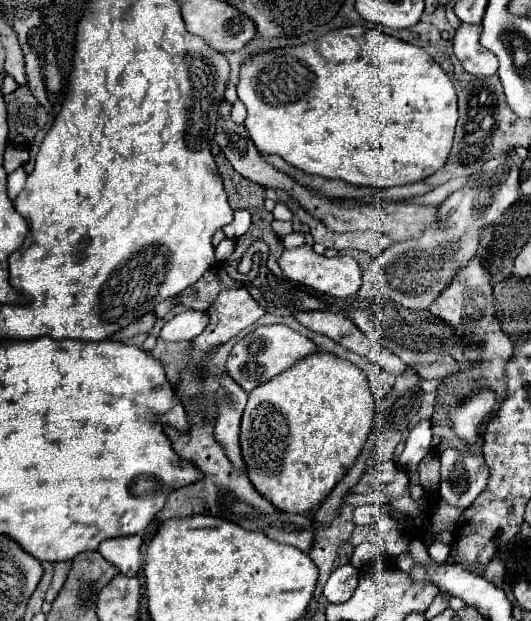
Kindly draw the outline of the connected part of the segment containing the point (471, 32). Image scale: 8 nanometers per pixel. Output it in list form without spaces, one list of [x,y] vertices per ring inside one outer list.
[[[460,24],[454,32],[454,54],[462,62],[464,70],[474,76],[492,76],[498,70],[496,56],[480,44],[482,26]]]

